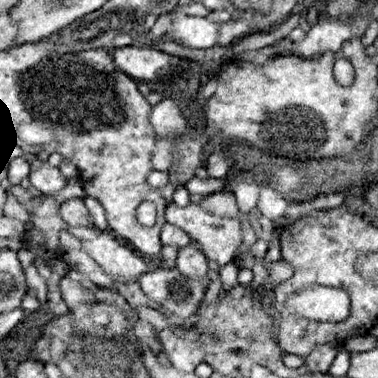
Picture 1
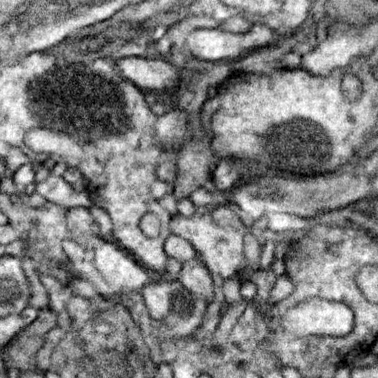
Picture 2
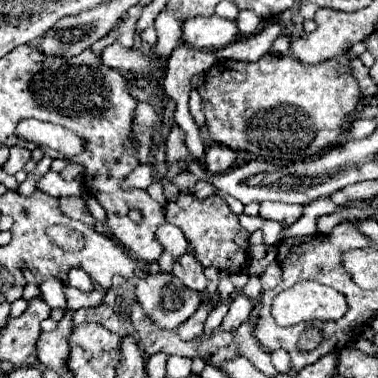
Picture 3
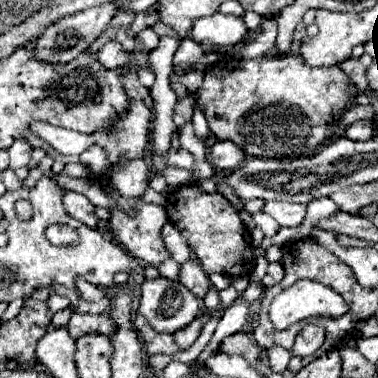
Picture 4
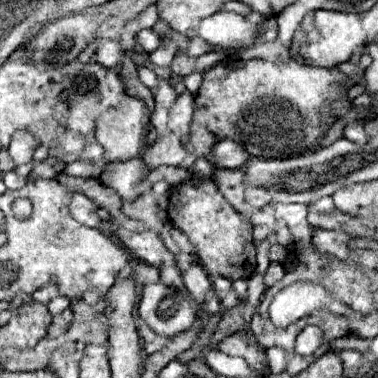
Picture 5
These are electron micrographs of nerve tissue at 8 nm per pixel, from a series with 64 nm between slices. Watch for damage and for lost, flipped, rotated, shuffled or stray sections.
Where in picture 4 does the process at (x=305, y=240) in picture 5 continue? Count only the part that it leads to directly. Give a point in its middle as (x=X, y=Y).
(x=288, y=215)

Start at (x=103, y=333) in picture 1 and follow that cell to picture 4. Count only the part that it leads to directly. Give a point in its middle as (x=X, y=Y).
(x=95, y=351)

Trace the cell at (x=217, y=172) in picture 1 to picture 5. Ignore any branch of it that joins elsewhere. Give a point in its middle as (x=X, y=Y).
(x=229, y=154)

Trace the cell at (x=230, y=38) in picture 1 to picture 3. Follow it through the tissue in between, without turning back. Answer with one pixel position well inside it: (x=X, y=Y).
(x=248, y=21)

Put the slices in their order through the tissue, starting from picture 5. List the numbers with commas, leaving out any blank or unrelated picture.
5, 4, 3, 2, 1

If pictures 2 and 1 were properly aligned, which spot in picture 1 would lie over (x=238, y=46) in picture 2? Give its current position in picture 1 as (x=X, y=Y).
(x=230, y=33)

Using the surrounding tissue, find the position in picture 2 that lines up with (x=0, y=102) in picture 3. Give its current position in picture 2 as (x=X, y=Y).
(x=12, y=111)

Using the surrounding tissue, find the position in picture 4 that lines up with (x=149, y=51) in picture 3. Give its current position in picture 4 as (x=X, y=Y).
(x=149, y=51)

